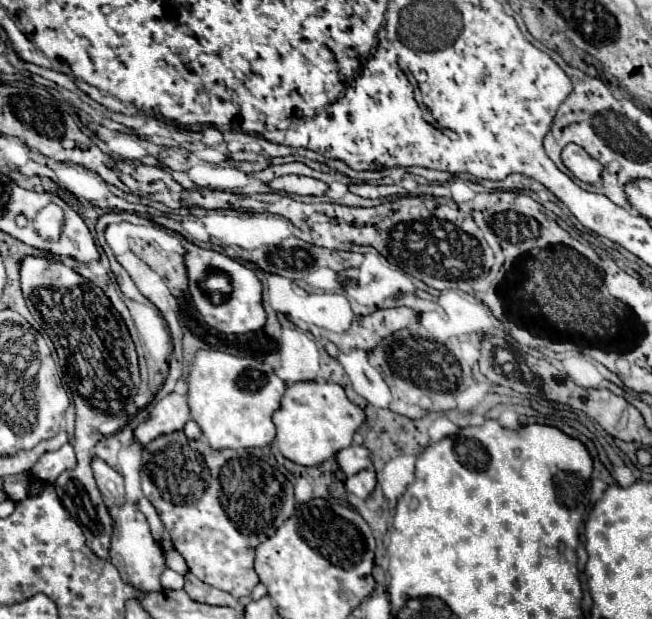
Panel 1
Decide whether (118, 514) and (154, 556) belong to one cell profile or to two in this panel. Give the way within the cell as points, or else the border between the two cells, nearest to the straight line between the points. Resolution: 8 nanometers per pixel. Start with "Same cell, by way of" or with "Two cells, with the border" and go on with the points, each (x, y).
Same cell, by way of (131, 538)

